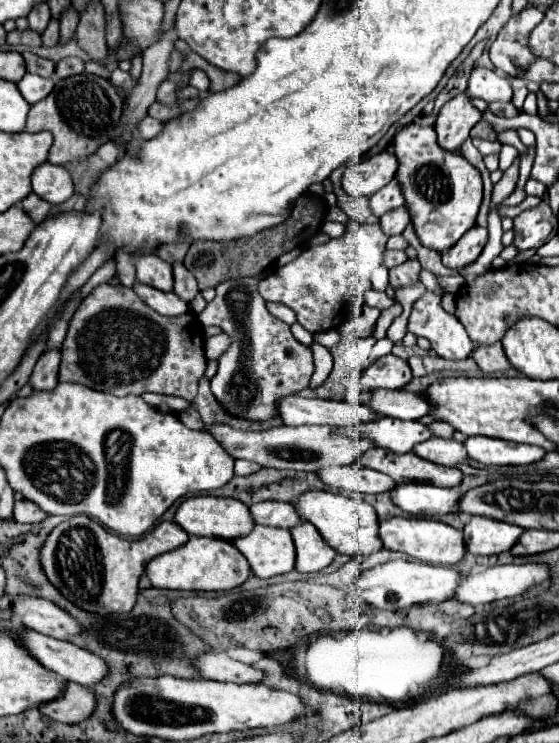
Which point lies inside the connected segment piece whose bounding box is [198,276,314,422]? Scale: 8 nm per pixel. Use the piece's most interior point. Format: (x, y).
(264, 363)

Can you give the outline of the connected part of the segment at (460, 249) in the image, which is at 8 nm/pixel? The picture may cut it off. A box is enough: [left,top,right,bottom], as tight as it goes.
[442,226,488,268]

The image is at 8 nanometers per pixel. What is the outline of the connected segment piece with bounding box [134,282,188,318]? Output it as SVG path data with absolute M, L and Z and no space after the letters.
M136 282L134 292L158 314L162 316L178 316L178 314L186 314L188 312L188 304L184 300L180 300L174 292L160 292L156 288L150 288L146 284Z

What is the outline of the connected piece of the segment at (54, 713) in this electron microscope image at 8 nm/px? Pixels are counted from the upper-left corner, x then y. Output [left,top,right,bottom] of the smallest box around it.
[40,682,96,724]

